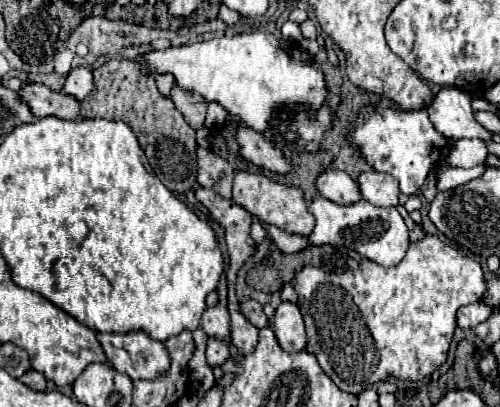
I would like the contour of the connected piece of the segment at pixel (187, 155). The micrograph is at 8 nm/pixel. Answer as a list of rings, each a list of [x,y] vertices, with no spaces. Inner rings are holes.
[[[111,59],[93,69],[95,89],[81,101],[85,119],[117,119],[127,123],[139,139],[153,173],[173,193],[185,193],[195,187],[197,179],[197,143],[195,129],[175,109],[169,97],[163,97],[153,75],[143,73],[143,65],[131,59]]]

